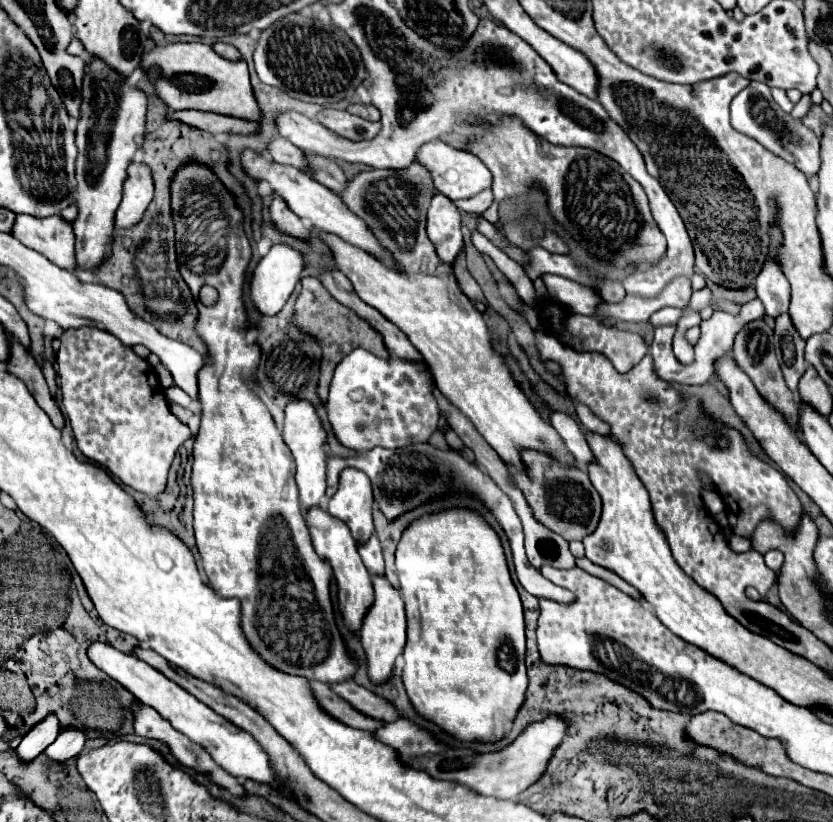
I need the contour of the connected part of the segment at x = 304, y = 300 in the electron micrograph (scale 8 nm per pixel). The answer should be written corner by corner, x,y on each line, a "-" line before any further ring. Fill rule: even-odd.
302,278
302,294
296,302
296,316
294,316
296,326
302,332
308,332
312,336
318,338
320,346
322,346
322,362
320,362
320,382
318,382
318,394
322,398
322,402
328,396
328,388
330,388
330,380
334,374
334,368
338,366
338,362
352,352
354,348
364,348
374,352
378,358
380,356
388,356
388,350
380,338
380,334
366,322
362,320
356,312
352,312
350,308
342,306
338,300
334,300
334,296
330,292
326,292
324,284
318,278

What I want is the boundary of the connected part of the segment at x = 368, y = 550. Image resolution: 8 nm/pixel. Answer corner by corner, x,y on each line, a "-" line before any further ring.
376,534
368,538
368,544
360,544
358,552
368,568
370,574
384,574
384,560
382,560
382,548
380,542
376,540

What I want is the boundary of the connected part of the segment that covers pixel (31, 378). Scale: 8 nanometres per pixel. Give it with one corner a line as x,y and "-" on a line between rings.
8,336
8,338
10,338
10,358
6,360
8,374
16,376
18,380
22,380
26,384
26,388
30,390
30,394
34,396
38,406
50,416
52,424
56,428
60,428
64,418
62,418
60,408
56,406
56,402
52,400
52,396
48,392
42,368
38,366
38,362
34,360
34,356
28,348
24,348
14,336

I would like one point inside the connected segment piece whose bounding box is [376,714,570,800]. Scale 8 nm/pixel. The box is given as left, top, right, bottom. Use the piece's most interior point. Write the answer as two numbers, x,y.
505,773

